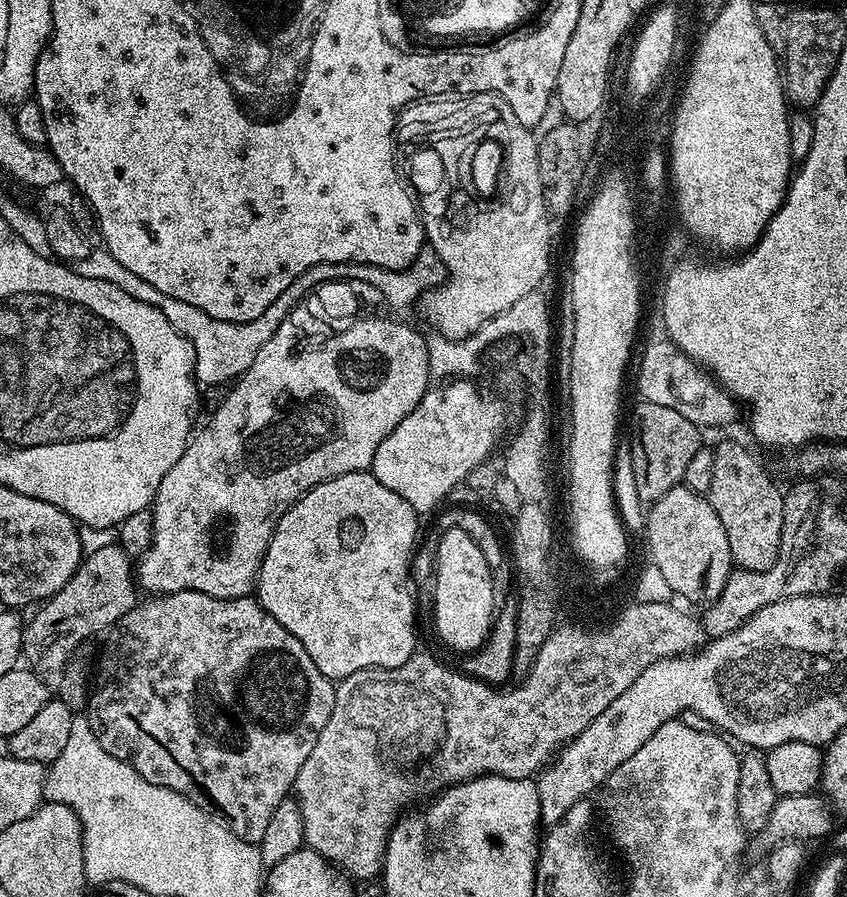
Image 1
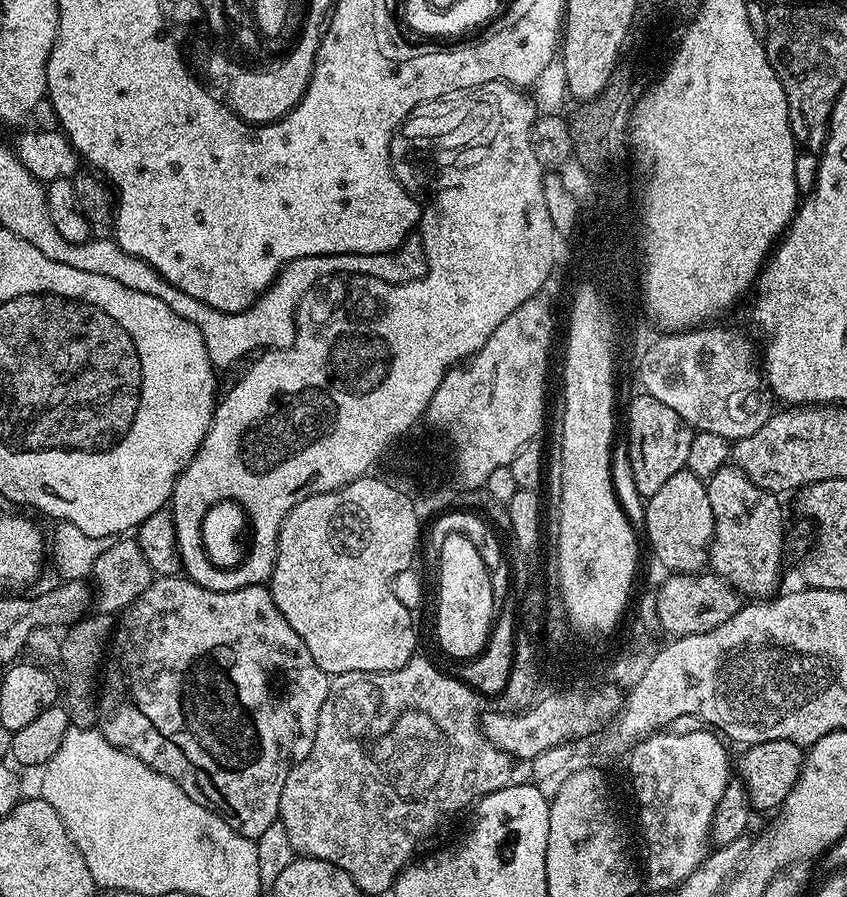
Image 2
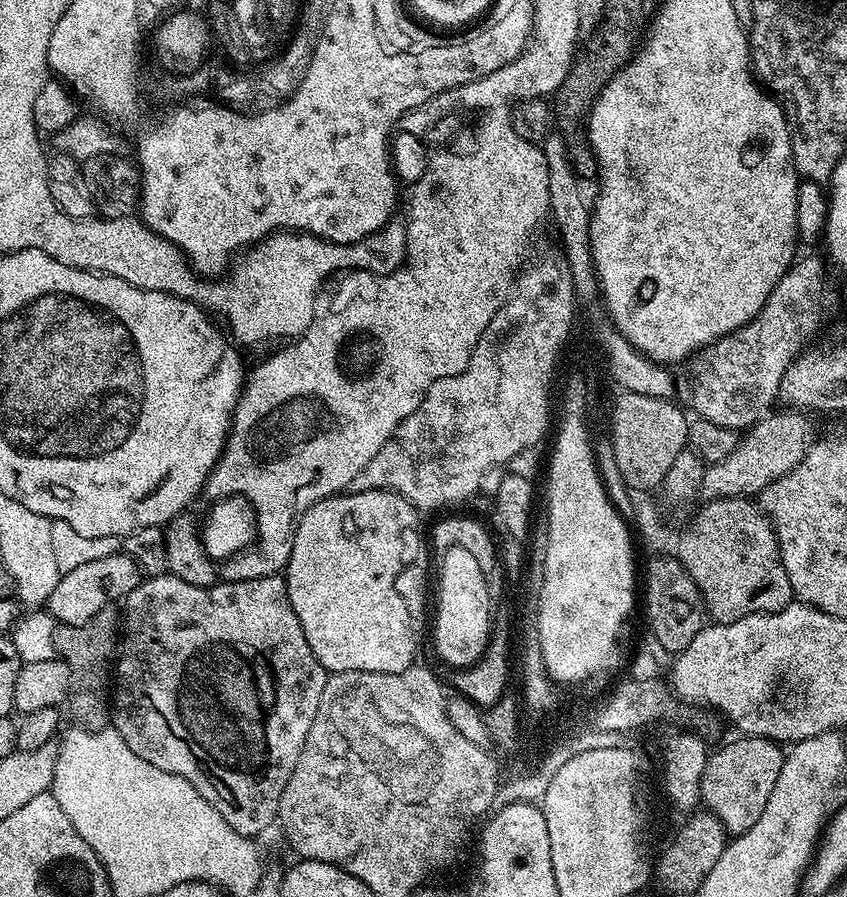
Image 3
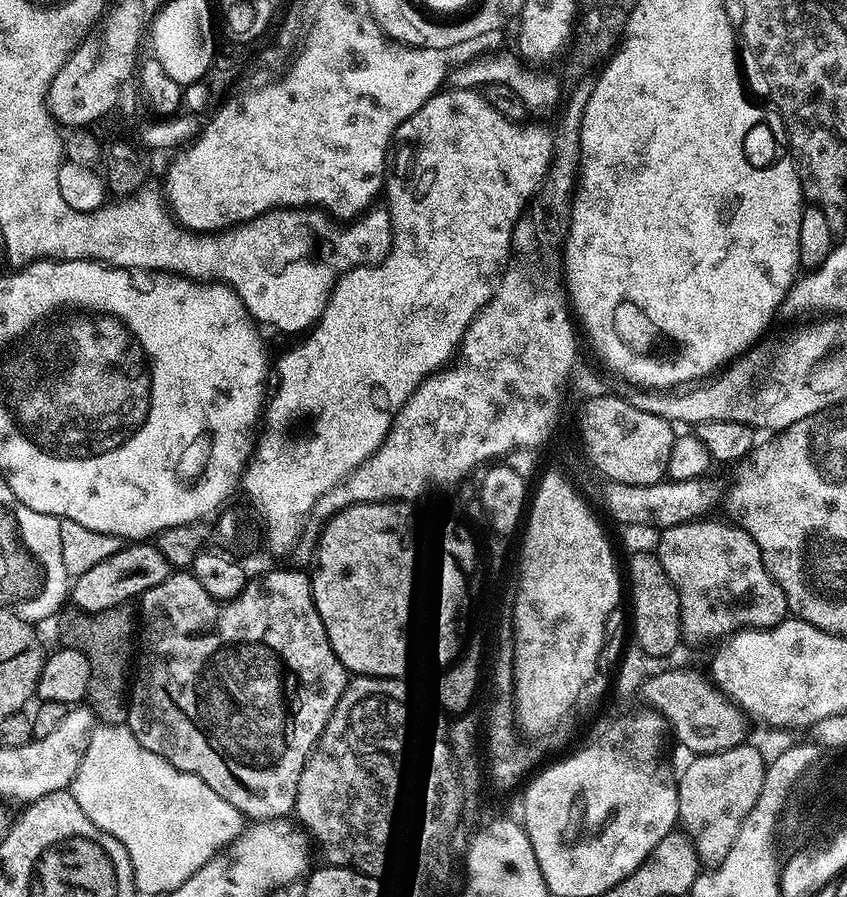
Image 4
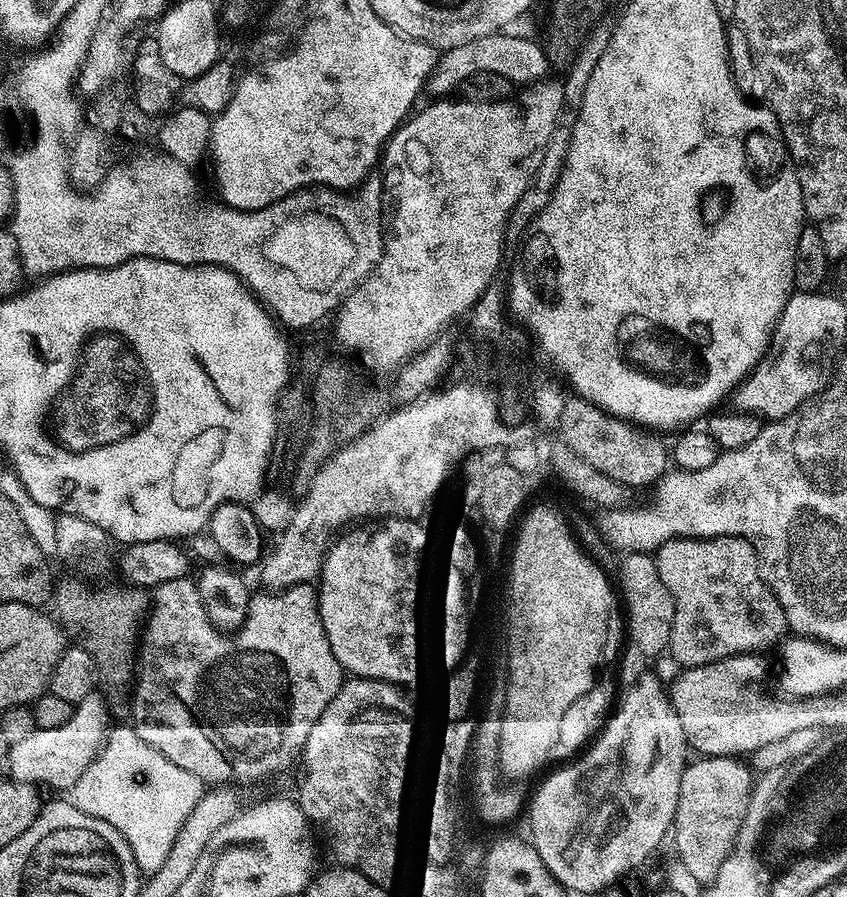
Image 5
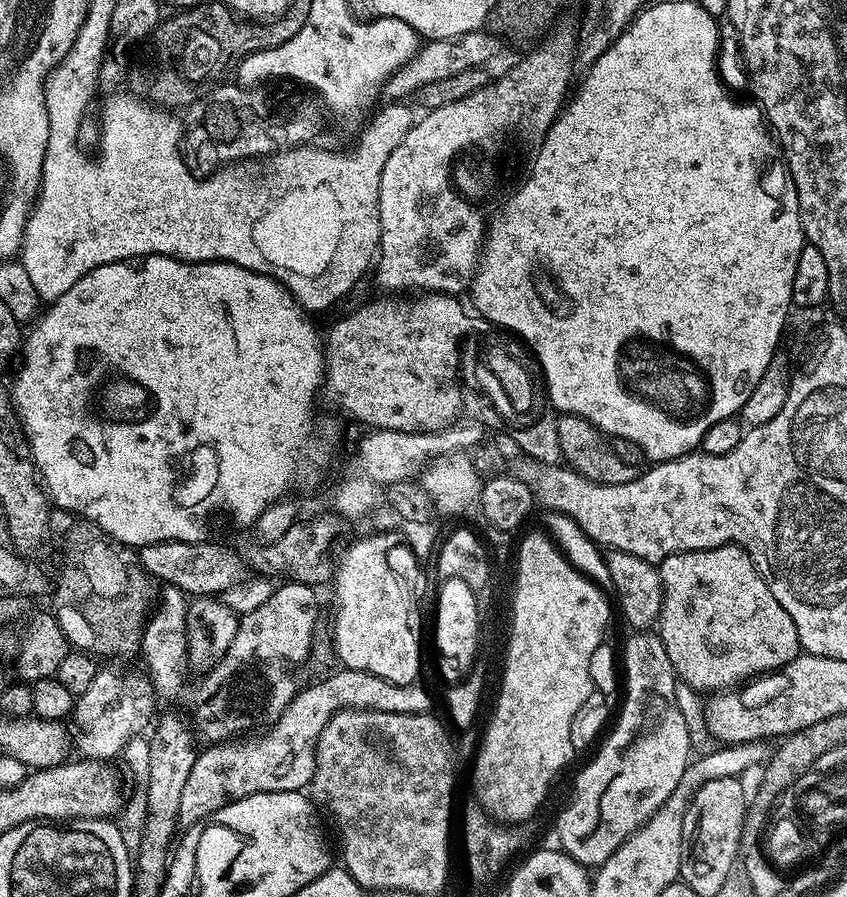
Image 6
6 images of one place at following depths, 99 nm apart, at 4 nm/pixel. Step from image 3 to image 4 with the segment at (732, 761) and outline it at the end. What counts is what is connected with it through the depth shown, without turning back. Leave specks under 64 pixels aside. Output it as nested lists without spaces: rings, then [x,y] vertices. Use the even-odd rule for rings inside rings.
[[[745,742],[730,750],[697,755],[685,766],[684,773],[682,771],[679,773],[676,786],[680,815],[678,824],[696,848],[701,865],[715,866],[722,862],[722,858],[726,858],[726,854],[730,854],[730,846],[734,838],[738,838],[738,830],[746,814],[754,810],[754,802],[758,802],[758,794],[762,794],[765,767],[764,755],[751,742]]]

